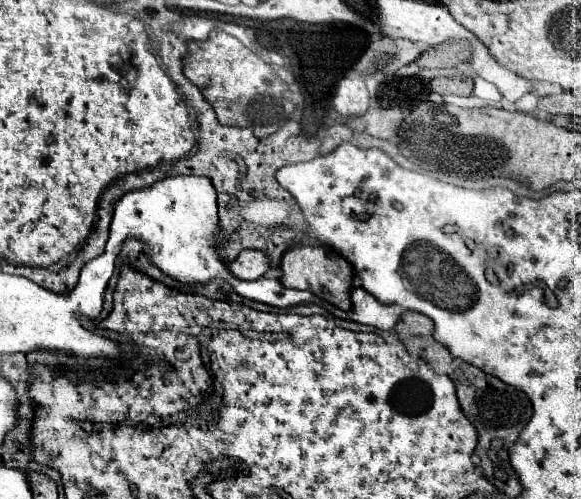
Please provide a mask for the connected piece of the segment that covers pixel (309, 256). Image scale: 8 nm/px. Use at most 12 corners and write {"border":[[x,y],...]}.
{"border":[[321,245],[281,259],[283,287],[347,311],[353,267]]}

